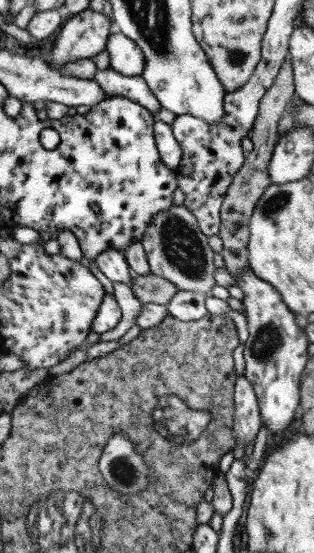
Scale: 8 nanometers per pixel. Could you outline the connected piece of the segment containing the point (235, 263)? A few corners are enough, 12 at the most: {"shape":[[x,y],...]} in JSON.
{"shape":[[291,58],[259,104],[252,151],[221,206],[225,268],[250,269],[250,217],[271,186],[278,124],[295,95]]}

